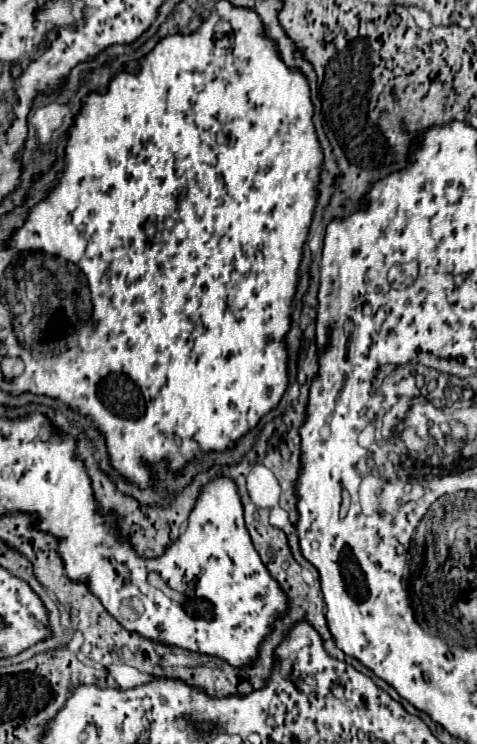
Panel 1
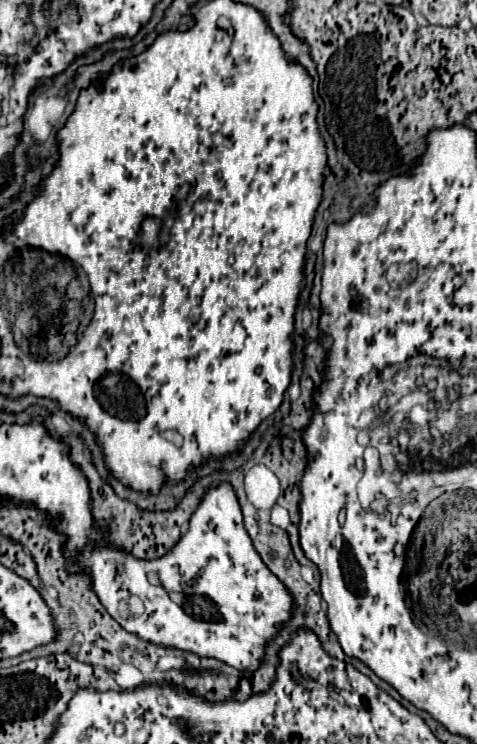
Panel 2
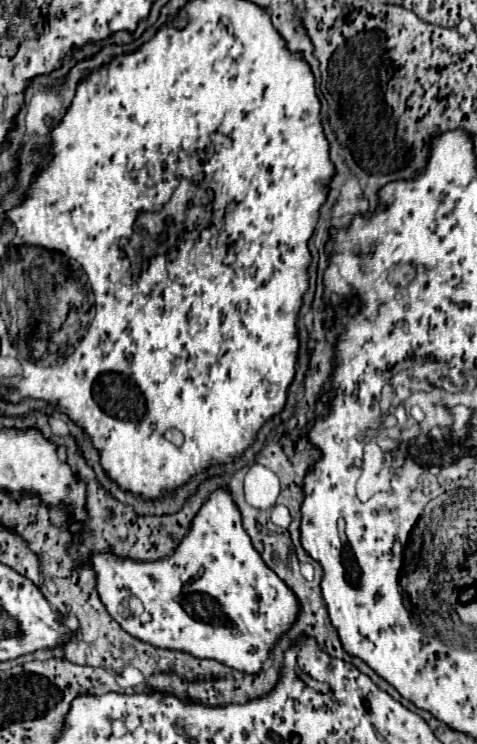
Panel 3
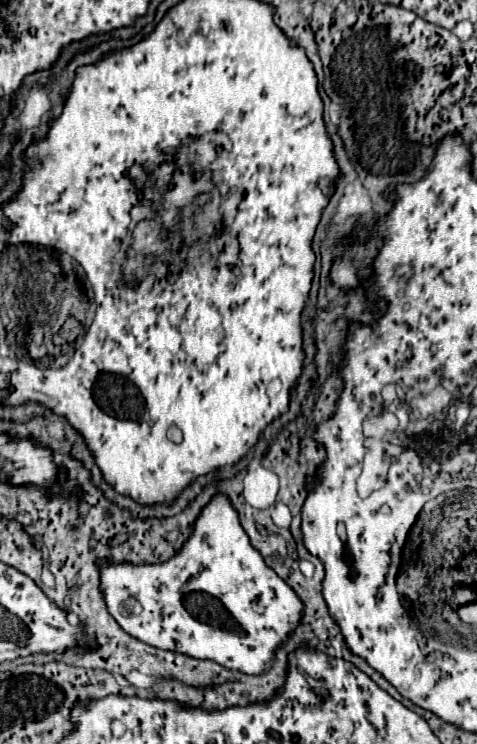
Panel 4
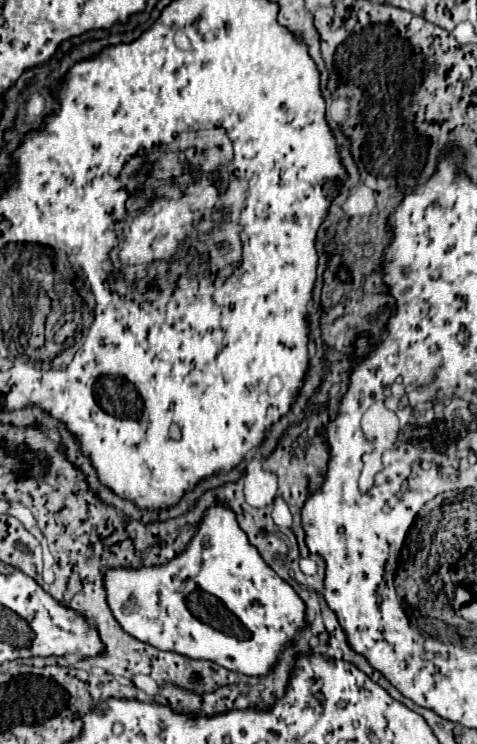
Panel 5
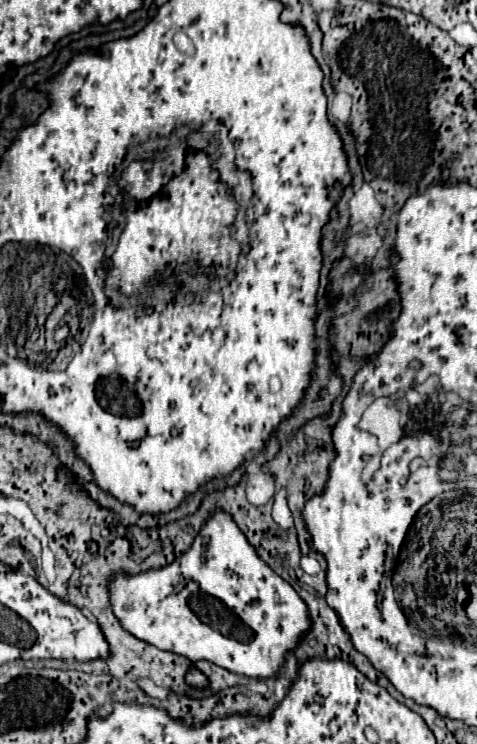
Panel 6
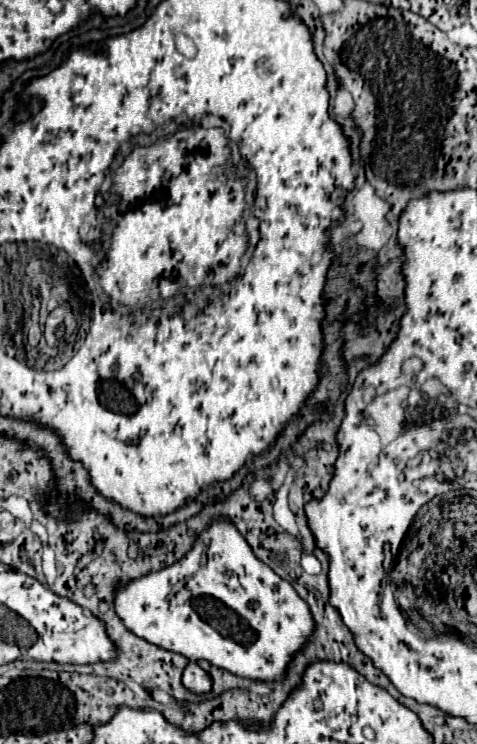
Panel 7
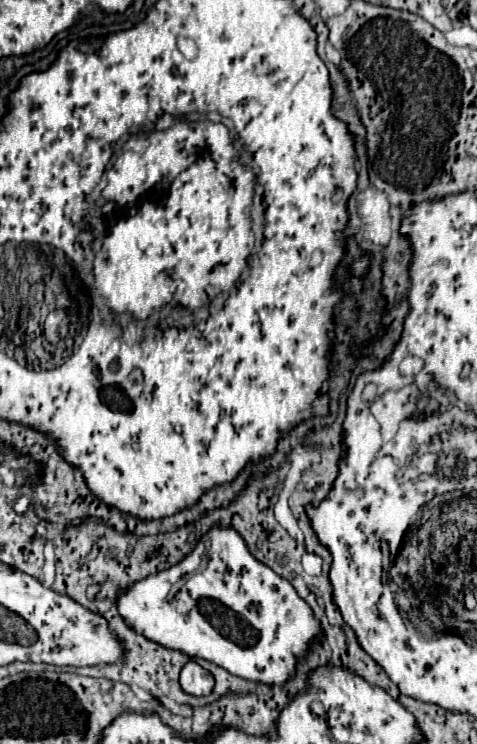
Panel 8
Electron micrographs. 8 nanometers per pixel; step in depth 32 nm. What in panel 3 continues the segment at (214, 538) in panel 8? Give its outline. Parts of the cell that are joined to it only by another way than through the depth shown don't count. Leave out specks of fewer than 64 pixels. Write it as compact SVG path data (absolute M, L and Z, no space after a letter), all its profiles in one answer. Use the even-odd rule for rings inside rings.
M216 490L192 520L192 528L170 558L156 562L120 560L114 554L92 556L98 576L98 594L110 616L134 638L156 648L180 650L196 658L212 658L228 668L256 674L270 656L274 644L296 622L300 602L294 592L264 564L242 528L240 512L228 490ZM130 598L142 602L142 614L130 612Z

